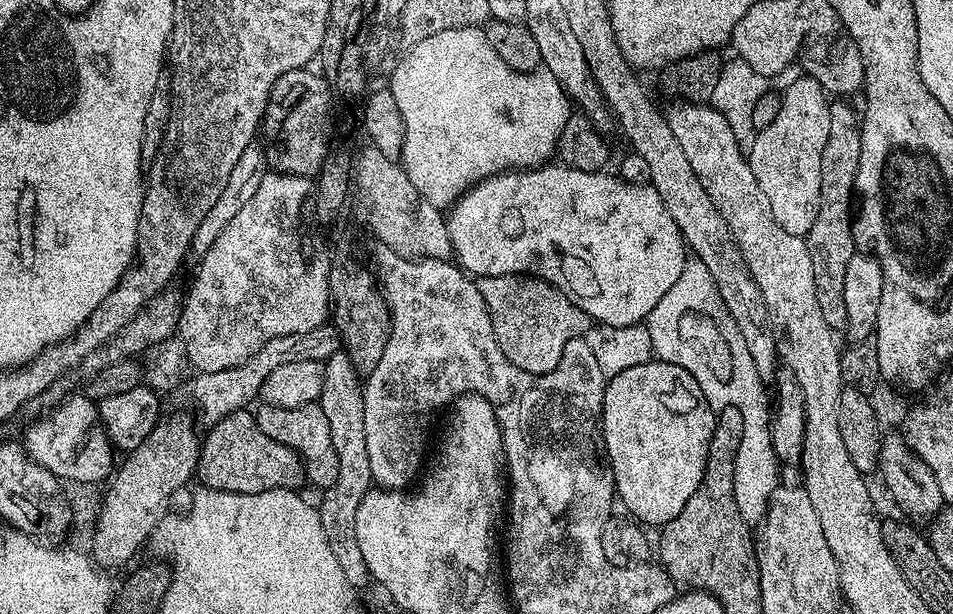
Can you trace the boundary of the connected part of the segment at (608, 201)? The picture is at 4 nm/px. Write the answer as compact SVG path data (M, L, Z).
M545 162L535 168L523 170L509 170L499 172L497 176L490 176L487 180L480 181L468 189L455 204L452 205L446 216L450 243L452 244L452 256L455 263L473 277L482 276L522 276L531 274L539 279L553 284L558 290L562 290L588 316L589 321L606 326L634 326L644 324L648 319L650 310L658 306L658 301L670 291L670 286L678 282L682 275L686 259L686 245L682 234L678 230L678 222L670 218L658 190L652 188L651 183L627 184L615 175L607 176L607 171L587 172L577 168L569 168L563 162Z

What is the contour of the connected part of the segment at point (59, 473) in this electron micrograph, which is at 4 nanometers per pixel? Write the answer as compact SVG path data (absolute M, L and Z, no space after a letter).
M87 395L74 396L53 407L52 417L44 414L37 424L30 425L24 432L22 447L29 458L38 462L38 466L46 466L46 470L61 482L73 480L76 484L96 484L99 480L107 481L114 472L114 445L100 423L97 405Z

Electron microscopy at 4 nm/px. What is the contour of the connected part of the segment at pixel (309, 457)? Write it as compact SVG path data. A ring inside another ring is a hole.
M261 403L259 407L254 415L262 434L274 438L274 442L282 442L282 446L290 446L290 450L300 455L307 483L312 483L317 490L334 486L338 479L338 453L334 451L334 441L330 438L330 422L326 422L326 414L322 414L319 403L293 408Z

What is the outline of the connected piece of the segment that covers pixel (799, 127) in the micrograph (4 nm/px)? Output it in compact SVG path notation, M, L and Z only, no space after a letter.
M803 74L783 91L778 118L757 131L747 158L778 226L786 234L807 237L818 214L822 190L822 150L826 146L826 134L830 134L830 96L814 78Z

